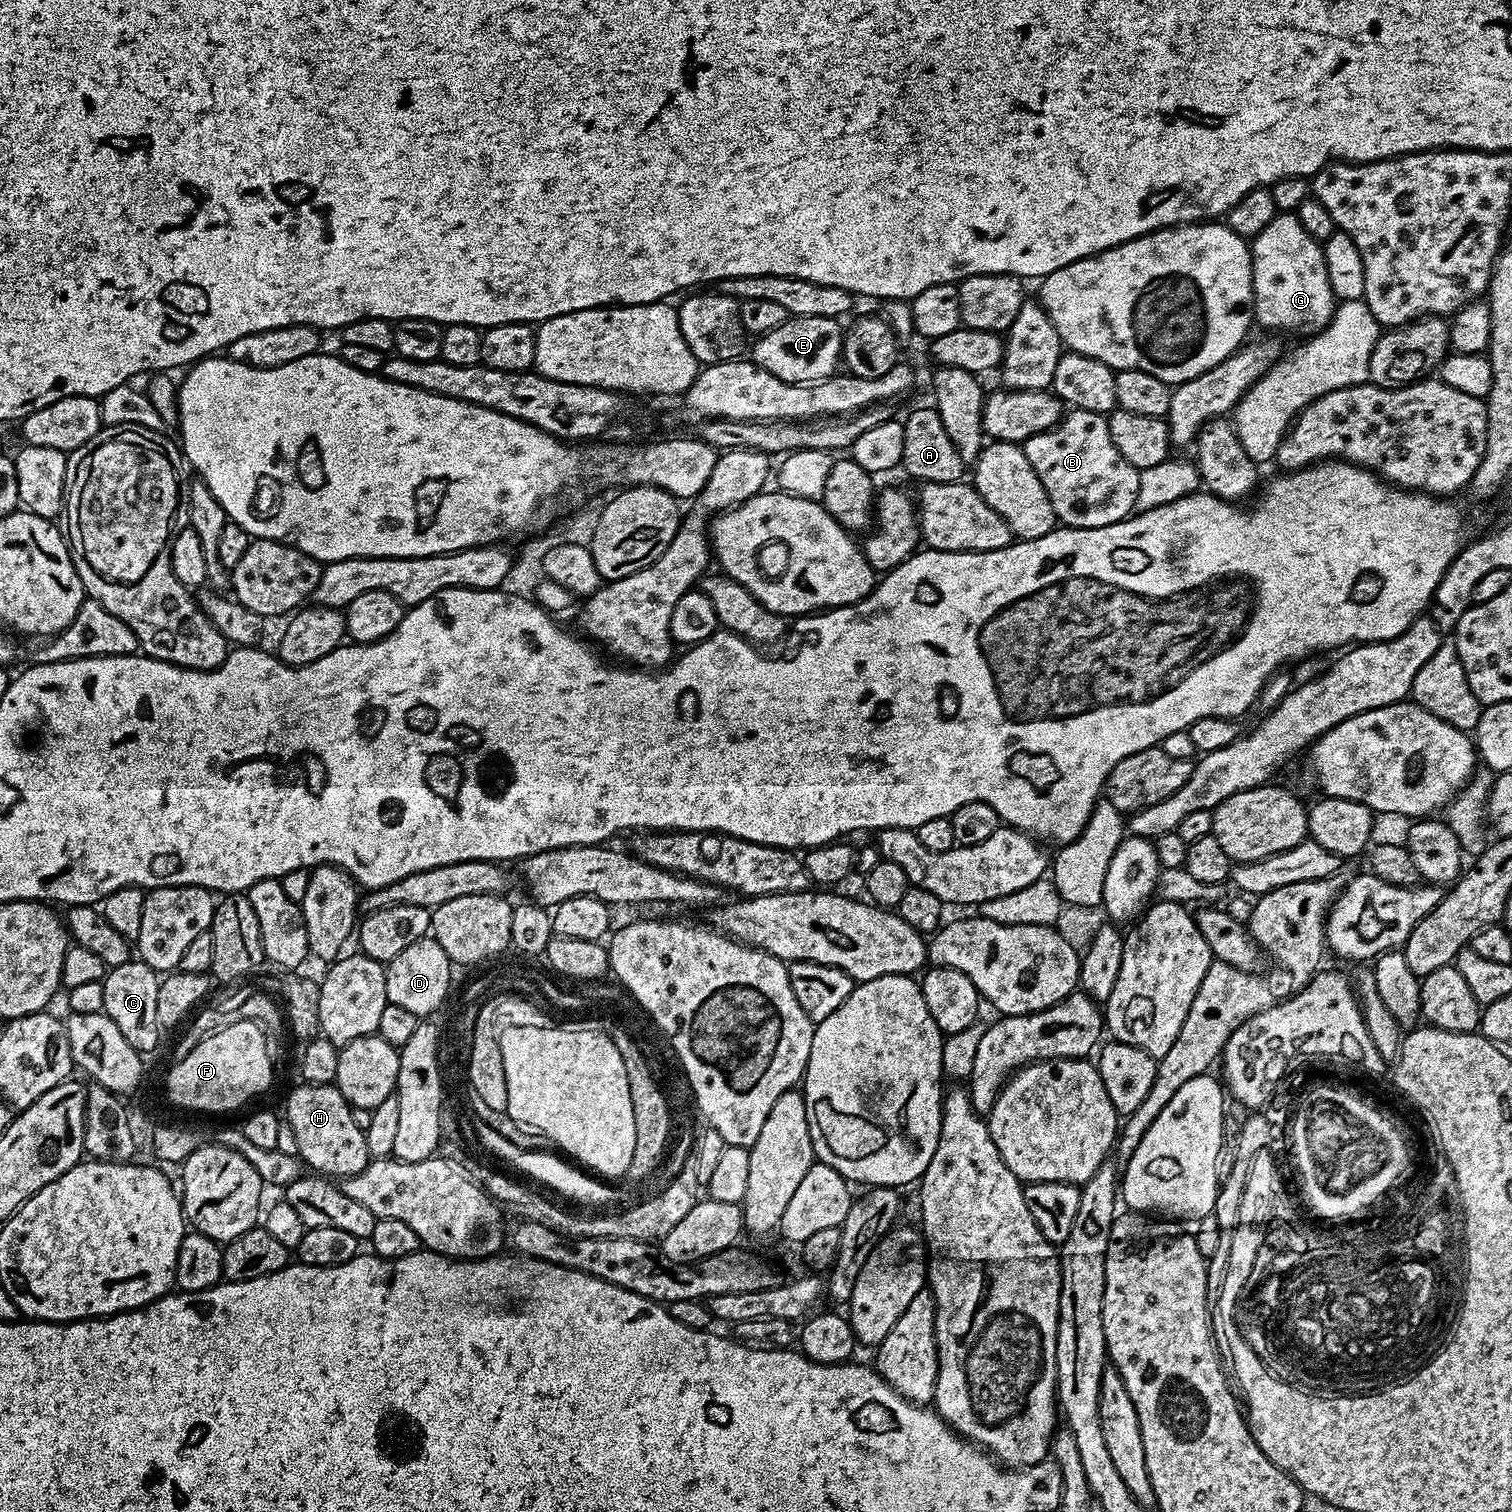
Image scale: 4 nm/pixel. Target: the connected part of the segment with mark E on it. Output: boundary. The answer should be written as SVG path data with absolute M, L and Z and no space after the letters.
M793 316L782 322L782 326L756 336L756 345L750 348L750 359L762 370L774 374L774 378L782 378L791 384L827 380L837 375L842 364L842 328L836 324L839 323L833 318Z

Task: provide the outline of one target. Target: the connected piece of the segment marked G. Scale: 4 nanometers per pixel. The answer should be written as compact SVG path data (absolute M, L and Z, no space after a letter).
M1282 212L1251 241L1250 247L1255 323L1276 332L1321 332L1332 321L1338 303L1326 274L1321 241L1310 238L1293 213Z

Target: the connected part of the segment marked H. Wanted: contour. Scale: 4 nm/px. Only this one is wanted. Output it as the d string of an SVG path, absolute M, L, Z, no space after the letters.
M301 1083L299 1087L288 1096L286 1122L294 1130L294 1138L298 1138L301 1161L313 1173L328 1178L358 1174L367 1166L370 1157L364 1137L365 1129L361 1121L360 1124L356 1121L357 1113L352 1105L345 1100L340 1089L332 1084Z

